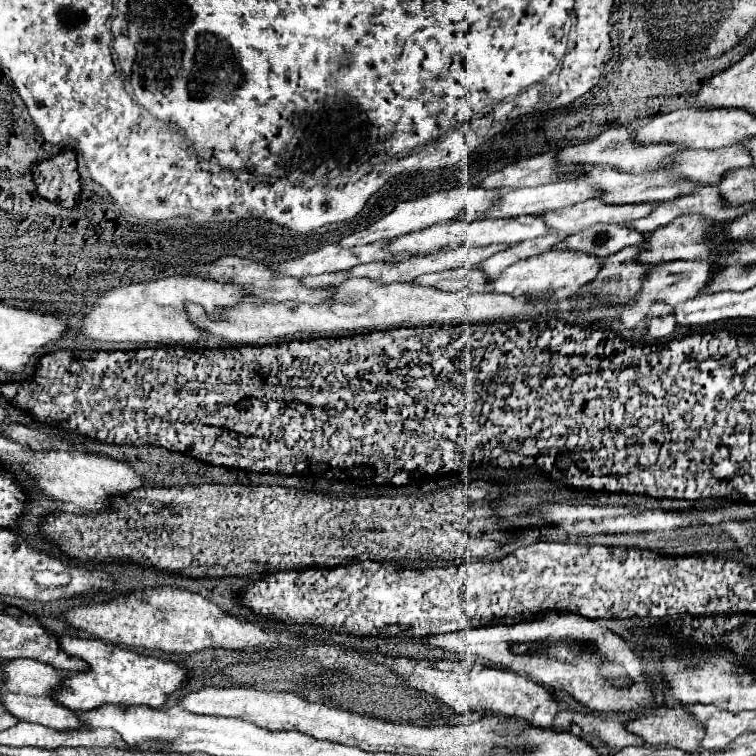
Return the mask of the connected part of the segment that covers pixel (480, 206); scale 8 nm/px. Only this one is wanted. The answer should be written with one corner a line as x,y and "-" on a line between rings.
461,187
461,189
451,189
451,191
439,191
427,197
419,197
413,201
405,201
399,203
389,215
385,215
383,219
379,219
377,223
369,225
363,231
357,231
353,235
347,235
345,239
341,239
339,243
343,247
355,247
355,245
367,245
367,243
375,243
379,239
393,239
393,237
401,237
403,233
413,233
417,229
427,229
431,225
437,223
447,223
453,219
479,219
481,213
485,213
485,209
489,209
489,205
501,197
499,191
487,191
481,187

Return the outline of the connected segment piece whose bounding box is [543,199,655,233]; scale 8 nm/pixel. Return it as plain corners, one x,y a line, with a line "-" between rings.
597,199
577,203
571,207
563,207
557,211
545,211
545,223
553,231
577,233
581,229
589,229
597,223
631,223
635,219
647,217
655,209
655,203
625,203
613,205

